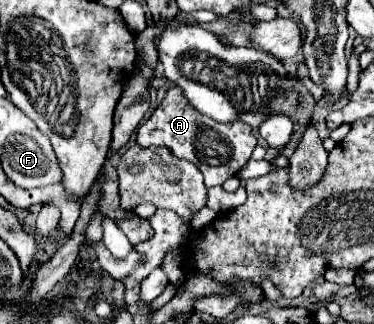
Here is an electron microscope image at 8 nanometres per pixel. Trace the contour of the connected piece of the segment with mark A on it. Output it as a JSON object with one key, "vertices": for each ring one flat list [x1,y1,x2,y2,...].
{"vertices":[[173,86,165,92,163,102,157,106,157,110,151,114,151,118,137,128,135,138,139,148,151,148,151,146,165,146,171,150,173,156,193,162,201,174,205,176,205,186,221,186,227,178,235,176,235,172,251,158,257,138,253,134,253,128,245,122,217,122,201,112,197,112,185,98,183,90,179,86]]}

